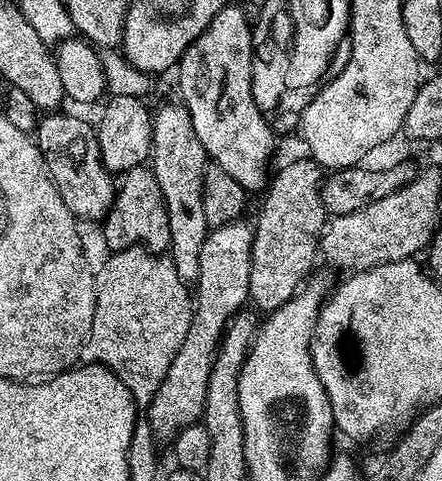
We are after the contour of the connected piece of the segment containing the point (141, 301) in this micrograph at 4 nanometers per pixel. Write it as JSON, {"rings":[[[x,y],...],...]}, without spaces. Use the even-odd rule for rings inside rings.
{"rings":[[[132,246],[126,250],[114,250],[110,258],[96,271],[95,281],[95,316],[91,324],[91,332],[81,349],[80,361],[85,364],[106,366],[131,392],[138,407],[148,407],[149,399],[155,396],[159,384],[163,384],[163,376],[167,376],[167,368],[171,368],[171,360],[179,352],[179,344],[183,344],[183,336],[187,336],[187,328],[191,328],[193,319],[194,295],[190,287],[179,276],[172,257],[161,252],[145,249],[144,246]]]}

